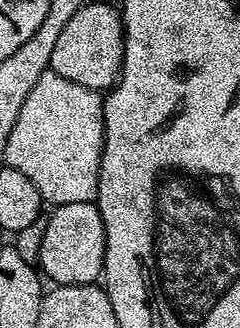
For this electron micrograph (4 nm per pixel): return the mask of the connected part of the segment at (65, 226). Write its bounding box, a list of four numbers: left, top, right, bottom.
[40,202,104,285]

